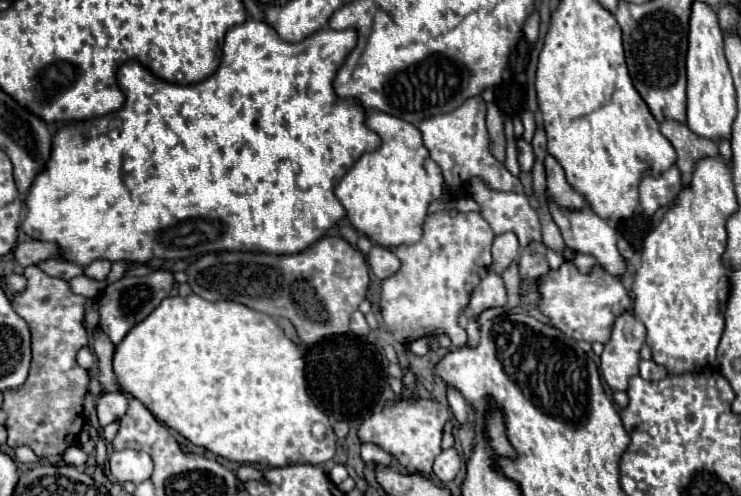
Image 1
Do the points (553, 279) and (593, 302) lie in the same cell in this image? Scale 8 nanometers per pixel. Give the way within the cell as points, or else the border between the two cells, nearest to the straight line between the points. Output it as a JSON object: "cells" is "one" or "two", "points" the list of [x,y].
{"cells":"one","points":[[573,287]]}

